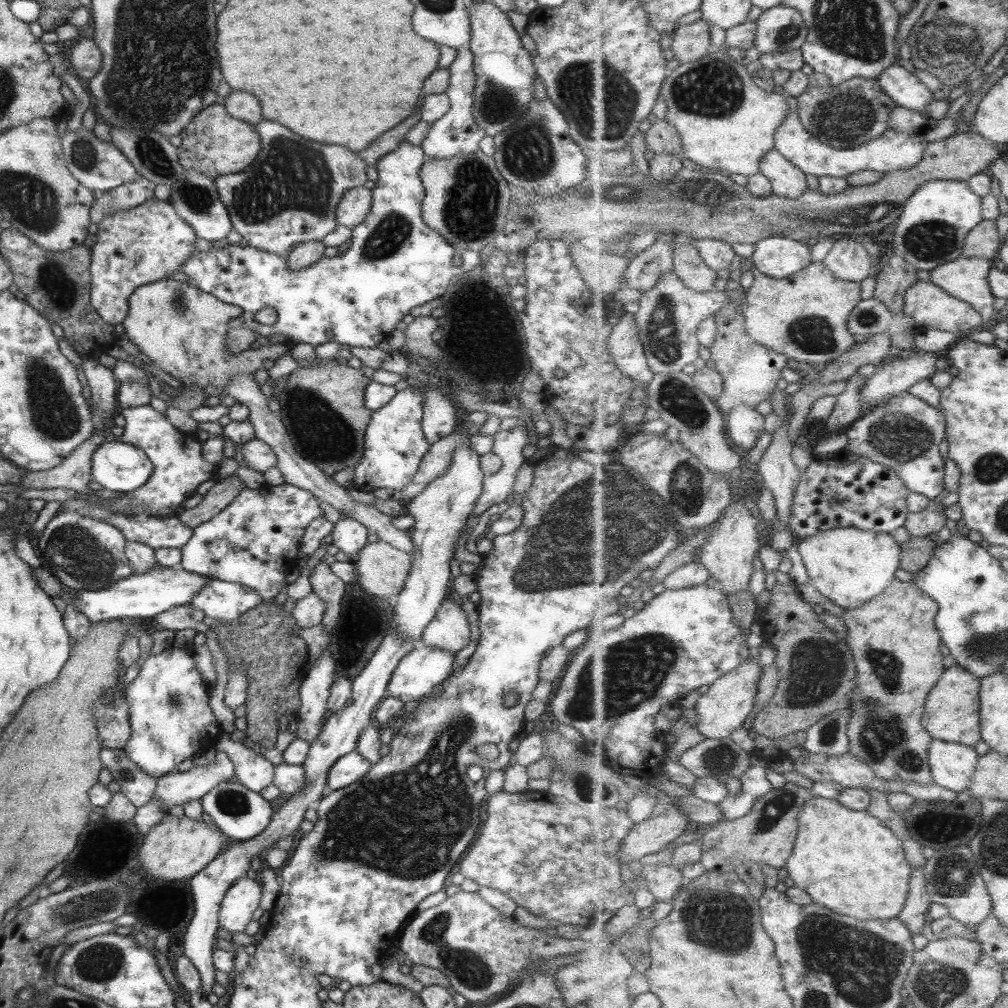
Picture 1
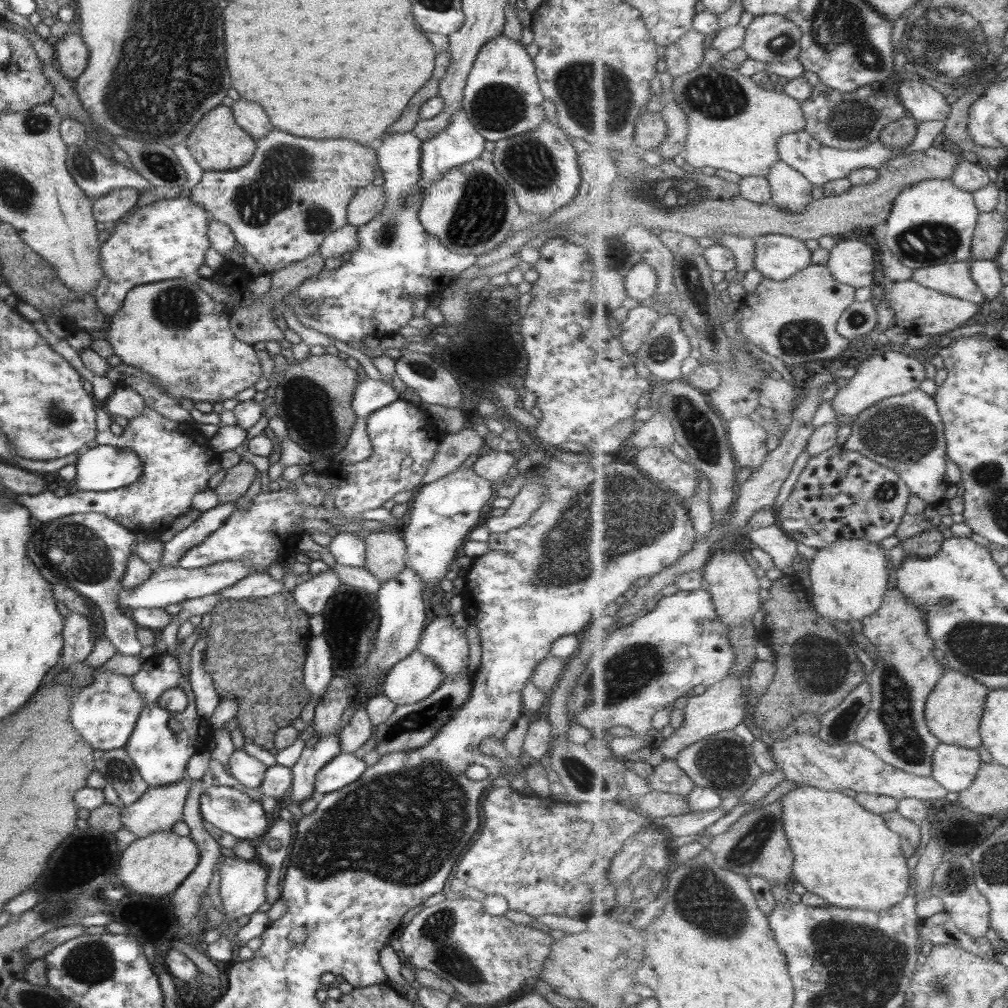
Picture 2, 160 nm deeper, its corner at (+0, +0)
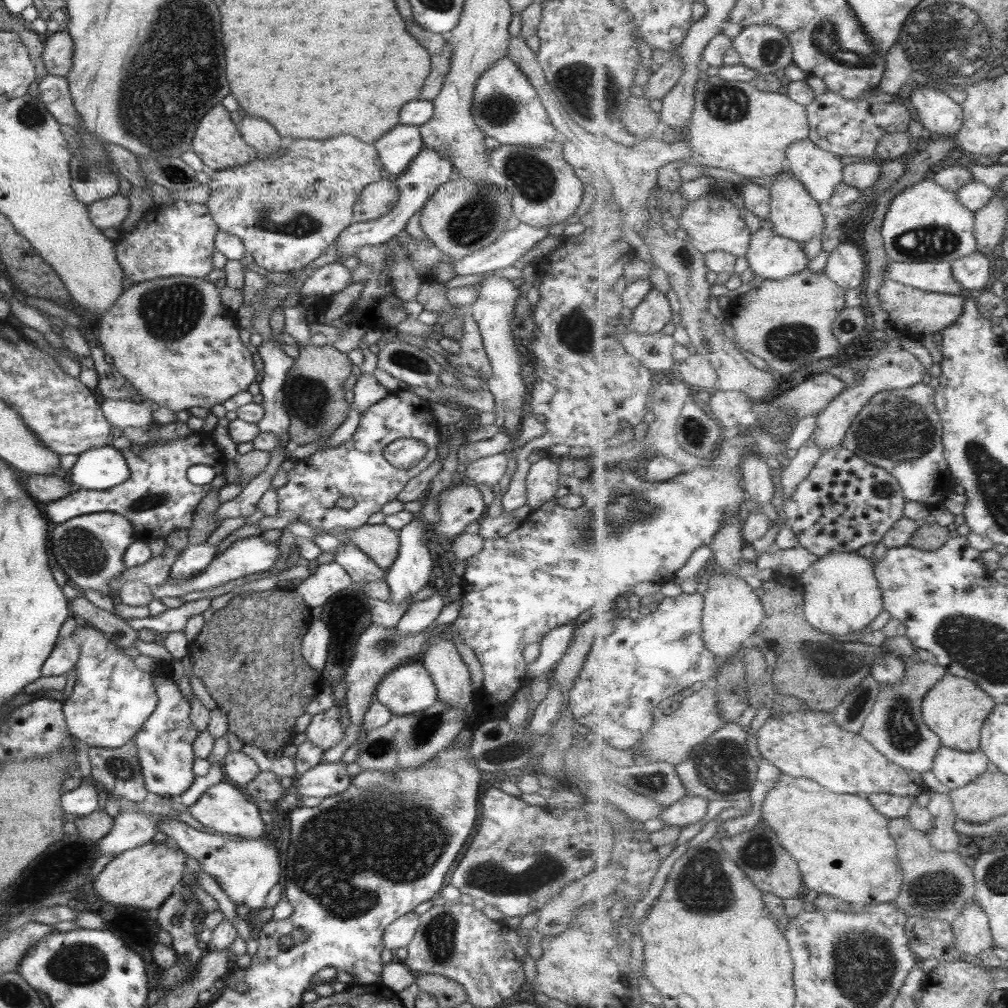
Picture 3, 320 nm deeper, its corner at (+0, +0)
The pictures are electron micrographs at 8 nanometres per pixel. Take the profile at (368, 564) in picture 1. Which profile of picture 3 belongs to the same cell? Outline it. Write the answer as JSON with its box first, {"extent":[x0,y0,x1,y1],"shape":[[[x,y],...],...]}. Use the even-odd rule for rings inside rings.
{"extent":[346,524,398,571],"shape":[[[368,524],[346,531],[347,539],[385,571],[397,556],[398,533],[386,524]]]}

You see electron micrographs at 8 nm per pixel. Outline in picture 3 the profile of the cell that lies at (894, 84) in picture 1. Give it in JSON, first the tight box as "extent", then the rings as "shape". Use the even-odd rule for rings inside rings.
{"extent":[909,87,964,138],"shape":[[[917,87],[909,99],[925,132],[939,138],[960,133],[964,126],[962,101],[933,87]]]}

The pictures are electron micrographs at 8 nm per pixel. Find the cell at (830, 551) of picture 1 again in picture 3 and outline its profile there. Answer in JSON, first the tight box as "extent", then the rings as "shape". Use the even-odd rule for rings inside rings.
{"extent":[800,552,885,639],"shape":[[[834,552],[820,559],[808,567],[800,575],[800,581],[804,585],[805,592],[805,619],[811,626],[821,633],[832,633],[843,639],[856,638],[864,633],[865,628],[883,612],[885,608],[884,588],[876,577],[876,567],[871,557],[863,557],[854,552]]]}

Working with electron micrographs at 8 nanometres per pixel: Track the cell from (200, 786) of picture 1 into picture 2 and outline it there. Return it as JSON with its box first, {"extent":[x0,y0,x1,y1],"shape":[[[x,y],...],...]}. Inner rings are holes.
{"extent":[120,776,190,838],"shape":[[[185,776],[177,784],[147,787],[133,804],[120,806],[121,826],[135,834],[135,838],[170,830],[175,822],[182,820],[181,810],[190,781]]]}

